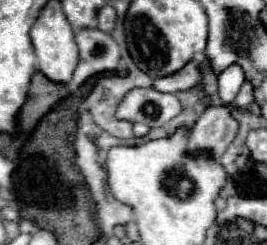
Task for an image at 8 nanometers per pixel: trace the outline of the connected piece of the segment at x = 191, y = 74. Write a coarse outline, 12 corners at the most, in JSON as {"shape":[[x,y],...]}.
{"shape":[[199,64],[155,80],[159,92],[183,92],[201,82]]}

